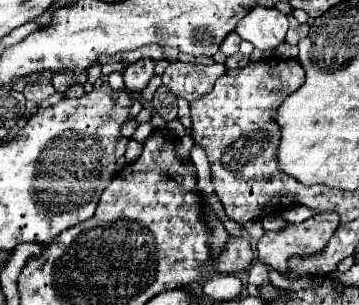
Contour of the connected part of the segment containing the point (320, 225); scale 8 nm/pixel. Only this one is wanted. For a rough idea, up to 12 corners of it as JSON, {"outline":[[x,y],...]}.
{"outline":[[322,212],[258,240],[258,260],[288,276],[290,256],[326,248],[340,218]]}

